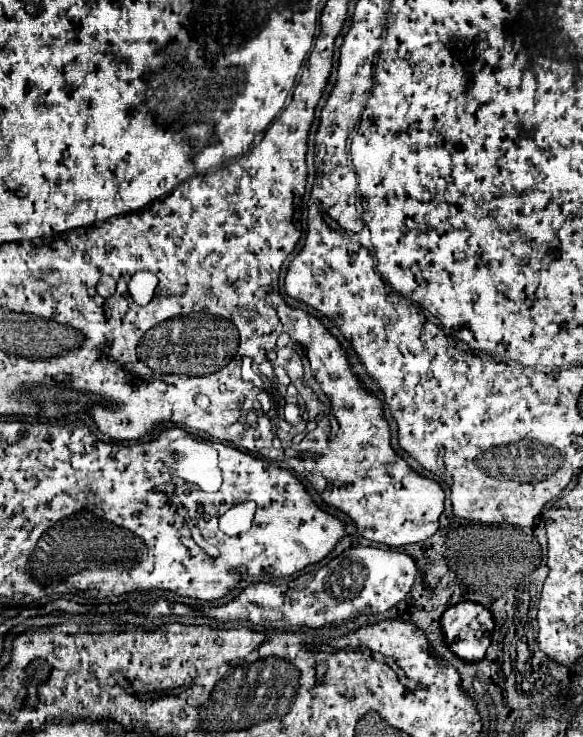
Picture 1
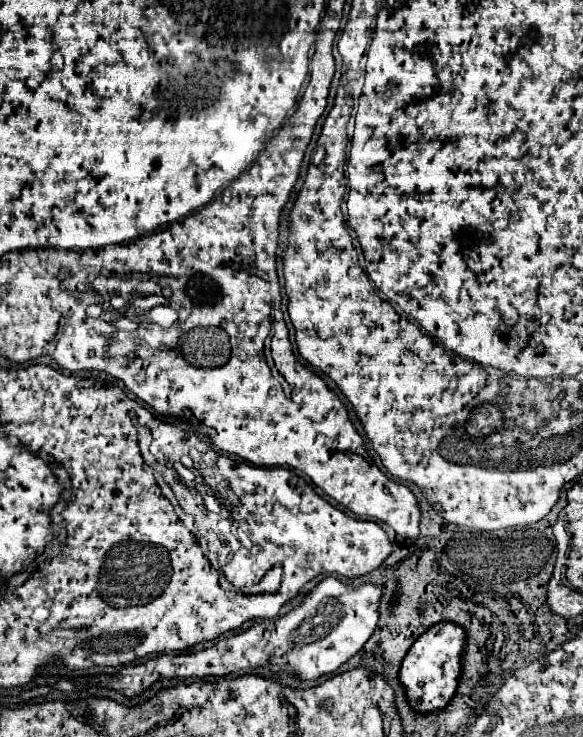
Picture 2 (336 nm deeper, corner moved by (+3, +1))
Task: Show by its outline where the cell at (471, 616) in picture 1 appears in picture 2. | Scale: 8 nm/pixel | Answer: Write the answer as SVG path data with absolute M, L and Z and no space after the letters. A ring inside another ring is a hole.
M437 623L427 633L423 633L409 653L405 655L399 671L399 681L405 687L407 703L413 711L427 715L437 709L443 709L455 695L459 673L461 673L461 653L465 647L465 633L455 623Z

